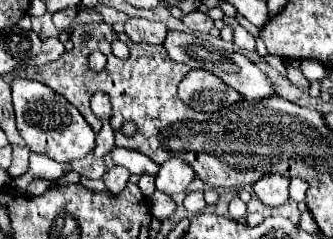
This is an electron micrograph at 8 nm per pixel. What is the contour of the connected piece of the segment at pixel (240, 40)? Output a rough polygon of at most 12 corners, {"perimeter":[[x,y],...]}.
{"perimeter":[[235,27],[233,43],[255,51],[255,37],[243,27]]}

